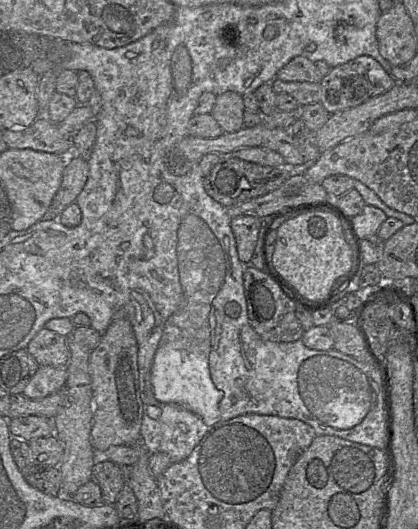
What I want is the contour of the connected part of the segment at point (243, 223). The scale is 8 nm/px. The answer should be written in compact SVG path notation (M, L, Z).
M238 216L231 218L231 227L236 240L238 257L244 265L249 265L259 238L260 218Z

